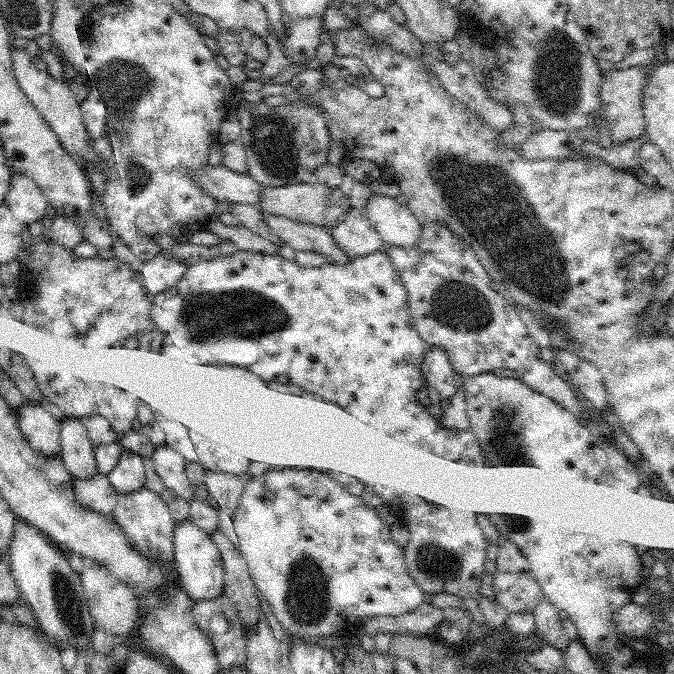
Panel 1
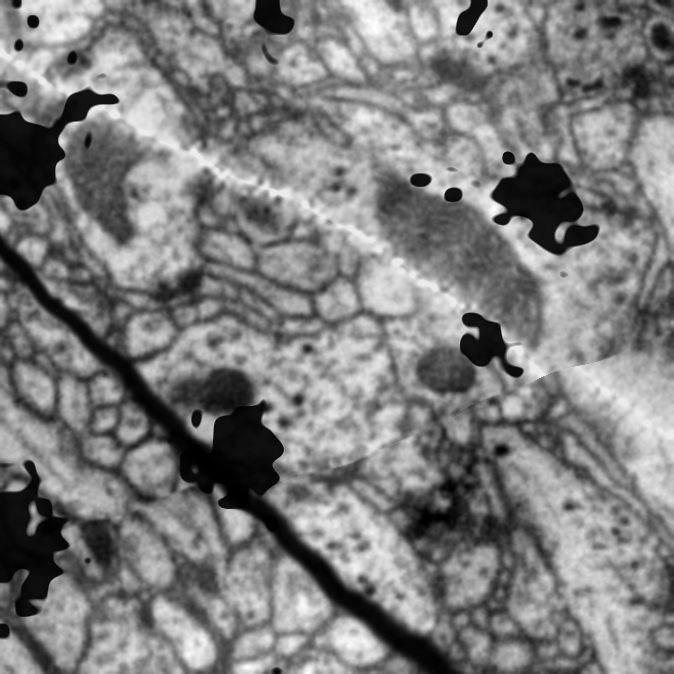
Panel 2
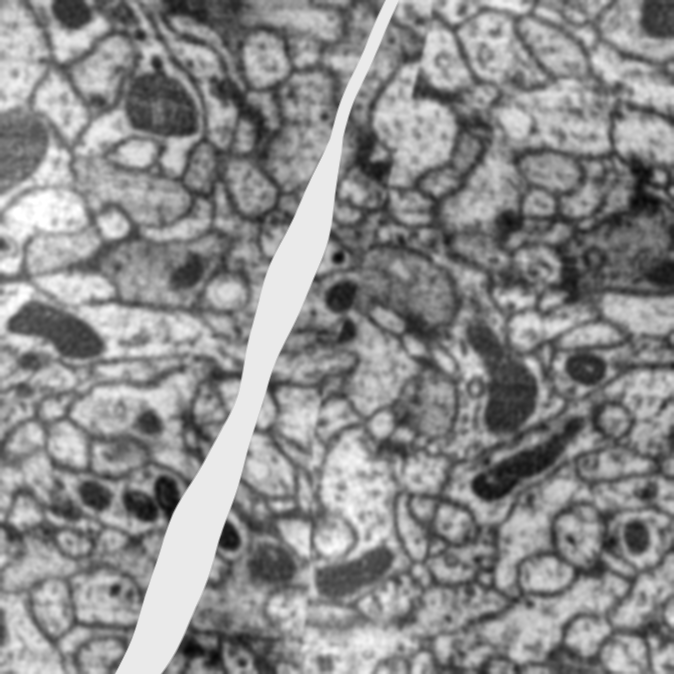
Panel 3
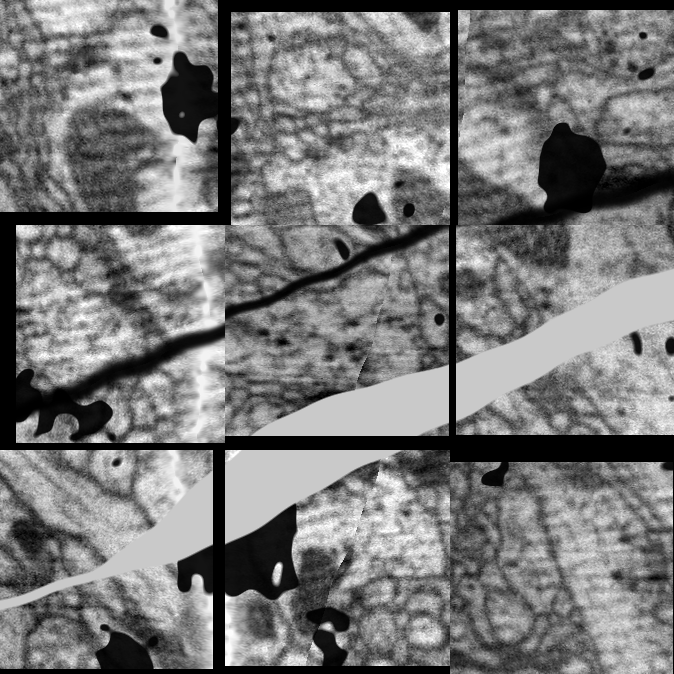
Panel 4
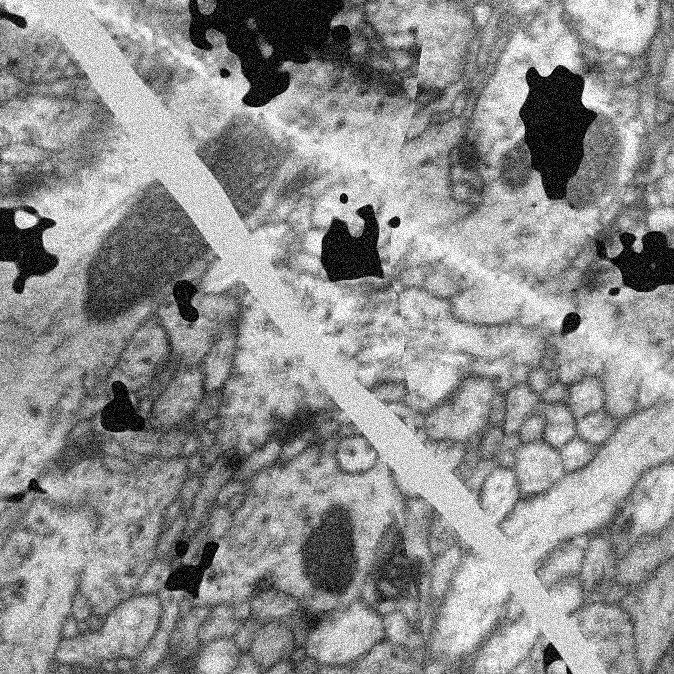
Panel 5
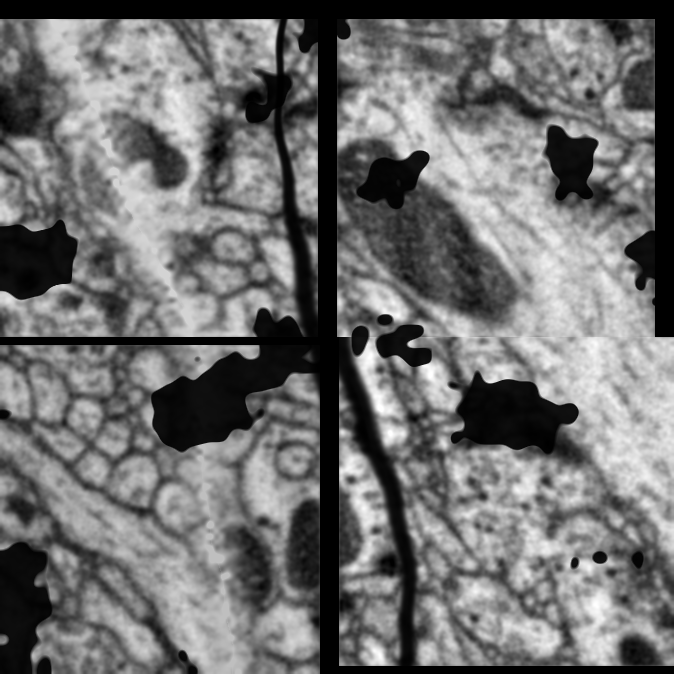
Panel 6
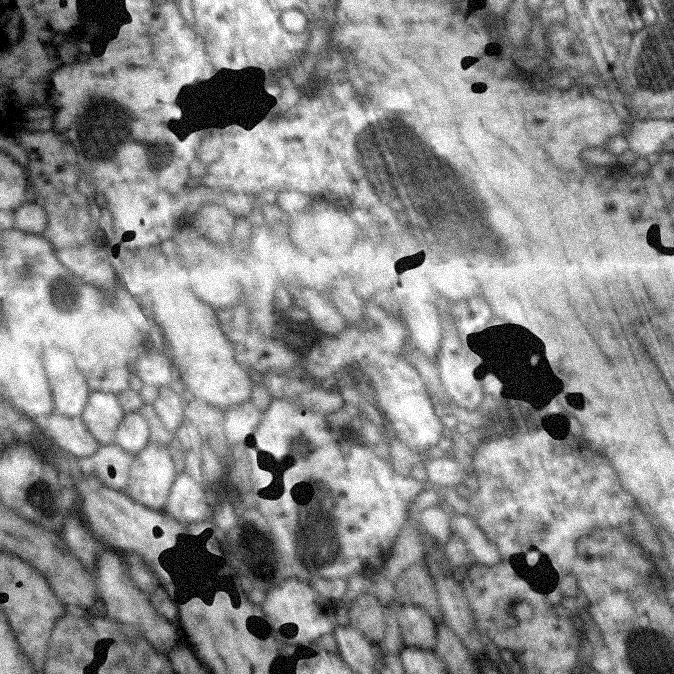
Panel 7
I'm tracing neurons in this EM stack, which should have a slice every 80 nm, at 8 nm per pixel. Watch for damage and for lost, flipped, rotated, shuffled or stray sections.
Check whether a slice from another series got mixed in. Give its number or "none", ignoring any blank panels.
3

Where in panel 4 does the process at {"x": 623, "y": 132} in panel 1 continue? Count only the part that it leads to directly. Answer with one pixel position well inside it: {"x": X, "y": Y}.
{"x": 657, "y": 119}

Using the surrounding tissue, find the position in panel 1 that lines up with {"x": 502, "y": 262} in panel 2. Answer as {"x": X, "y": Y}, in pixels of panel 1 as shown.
{"x": 529, "y": 222}

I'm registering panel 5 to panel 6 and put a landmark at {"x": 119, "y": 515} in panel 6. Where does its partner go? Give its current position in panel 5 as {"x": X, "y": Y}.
{"x": 551, "y": 500}

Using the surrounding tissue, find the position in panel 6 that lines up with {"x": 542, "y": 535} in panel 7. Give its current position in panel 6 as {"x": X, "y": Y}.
{"x": 520, "y": 534}

